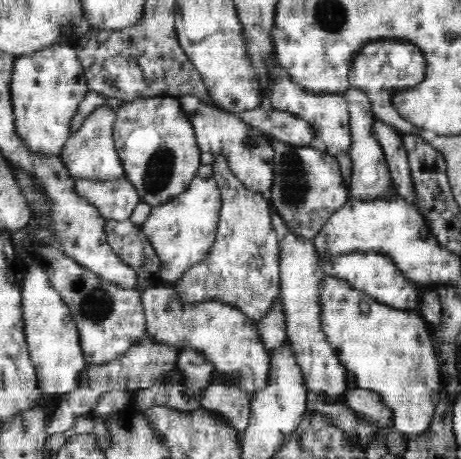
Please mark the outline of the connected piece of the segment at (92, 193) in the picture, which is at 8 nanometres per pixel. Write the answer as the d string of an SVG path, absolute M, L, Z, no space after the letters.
M84 177L73 178L74 190L86 199L107 220L122 223L130 220L141 203L141 196L134 184L125 178L95 181Z

